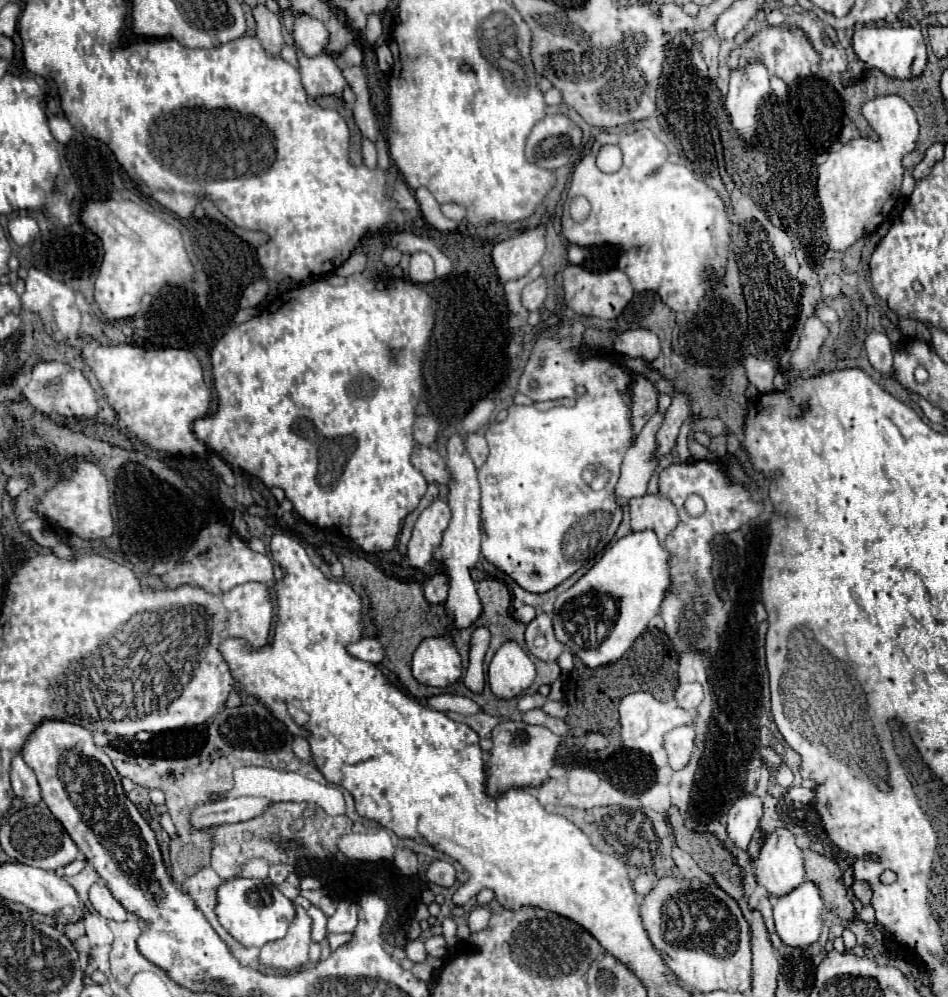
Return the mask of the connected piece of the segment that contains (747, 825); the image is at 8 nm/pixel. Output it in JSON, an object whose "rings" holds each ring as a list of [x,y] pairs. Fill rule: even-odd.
{"rings":[[[745,794],[741,796],[731,808],[729,808],[729,816],[727,816],[727,834],[731,838],[731,842],[745,850],[751,842],[751,836],[755,832],[755,828],[759,826],[763,814],[763,804],[761,798],[753,796],[753,794]]]}

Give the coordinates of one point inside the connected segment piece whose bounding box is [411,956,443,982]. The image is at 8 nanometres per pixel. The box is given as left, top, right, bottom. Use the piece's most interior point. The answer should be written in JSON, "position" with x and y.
{"position":[425,969]}

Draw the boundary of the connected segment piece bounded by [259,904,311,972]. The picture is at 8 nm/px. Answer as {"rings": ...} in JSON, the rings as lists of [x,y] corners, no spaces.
{"rings":[[[295,904],[295,916],[287,934],[281,940],[269,942],[261,948],[261,962],[275,970],[291,972],[303,968],[309,962],[311,944],[311,918],[305,908]]]}

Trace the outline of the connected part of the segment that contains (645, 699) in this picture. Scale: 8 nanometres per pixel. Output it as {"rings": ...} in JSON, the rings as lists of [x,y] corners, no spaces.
{"rings":[[[649,692],[627,694],[619,704],[619,722],[621,722],[621,740],[627,748],[639,750],[645,754],[655,752],[663,746],[663,734],[675,726],[691,724],[695,714],[679,708],[675,702],[659,702]]]}

